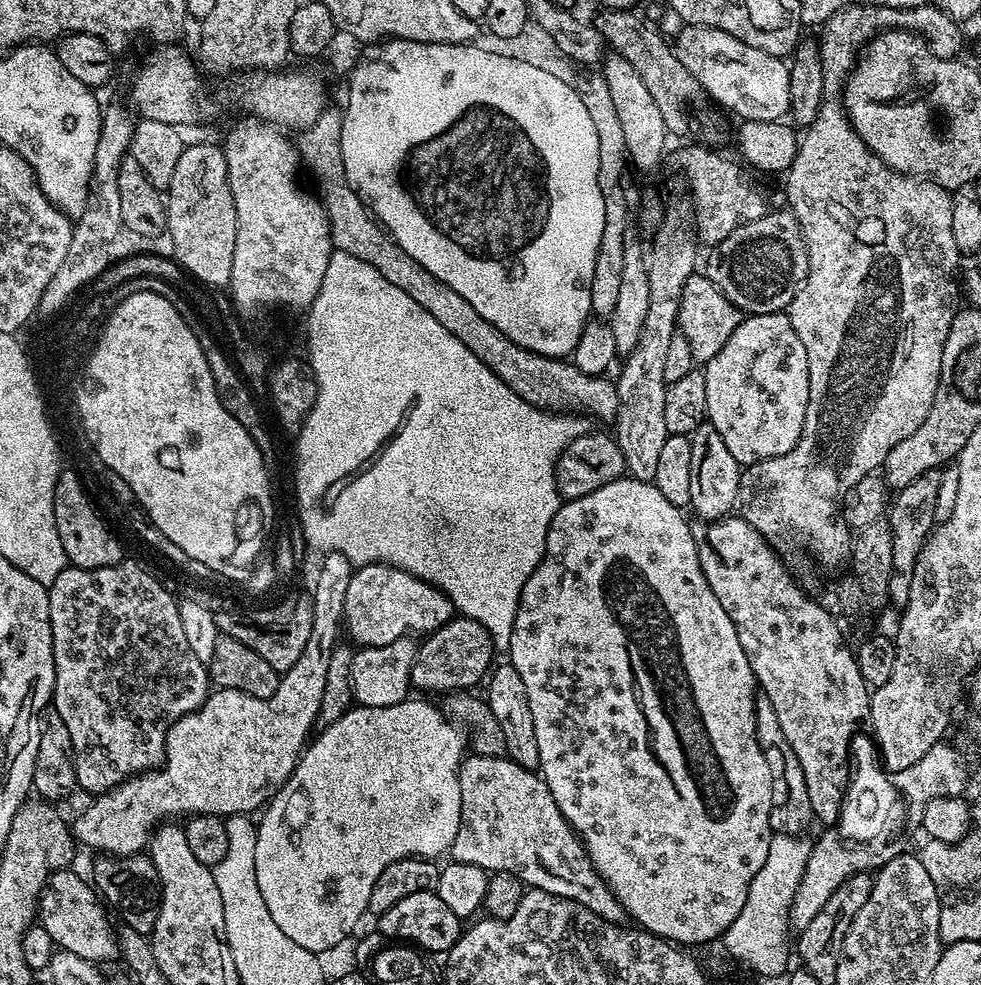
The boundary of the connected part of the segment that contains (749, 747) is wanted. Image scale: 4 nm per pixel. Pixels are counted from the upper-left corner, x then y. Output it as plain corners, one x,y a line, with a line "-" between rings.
621,478
606,482
604,486
599,486
598,490
585,496
576,497
573,500
565,499
548,527
546,550
542,562
534,570
534,574
530,574
530,578
526,578
526,586
522,586
518,614
514,618
514,626
510,634
510,646
506,649
507,659
514,666
514,670
518,670
518,674
522,674
522,683
526,685
526,698
530,698
530,714
534,718
534,738
538,738
539,771
544,777
550,794
554,794
554,802
558,802
558,810
562,810
568,824
579,836
580,841
584,843
584,849
588,852
588,857
592,859
593,866
598,870
600,877
608,883
610,890
624,907
625,913
629,917
633,916
637,920
633,921
643,931
652,932
663,940
675,942
680,946
708,944
711,940
719,941
723,937
730,922
734,922
734,918
738,918
738,910
742,910
742,906
746,906
748,887
750,882
754,882
754,876
758,874
758,870
762,870
762,862
766,862
766,854
770,854
770,842
774,835
770,826
770,814
774,803
774,797
772,797
774,773
768,765
768,759
764,756
764,751
760,749
760,743
756,737
756,698
758,695
756,676
752,673
748,655
742,650
742,642
738,638
734,622
730,622
726,610
722,610
722,602
718,602
718,598
714,598
714,590
710,590
710,586
706,582
704,571
700,565
698,540
697,537
692,537
692,528
688,525
688,520
684,515
685,513
681,509
676,508
668,501
666,494
662,494
662,490
656,488
655,483
635,478

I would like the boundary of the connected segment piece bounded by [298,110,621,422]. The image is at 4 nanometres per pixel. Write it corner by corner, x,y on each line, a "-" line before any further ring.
325,110
313,124
309,124
307,128
299,133
298,151
307,169
309,166
312,170
312,176
316,179
317,186
320,187
318,196
325,210
328,211
328,224
332,227
333,249
356,256
362,262
374,266
374,270
378,270
378,274
382,274
382,278
386,278
386,282
390,282
390,286
398,286
398,290
402,290
402,294
414,298
414,302
418,306
422,306
422,310
430,313
442,327
450,330
450,334
454,334
454,338
458,338
458,342
462,342
462,346
466,346
466,350
473,352
494,375
502,378
502,382
506,382
508,391
518,394
526,402
530,402
539,408
547,408
549,412
561,414
584,413
592,418
597,416
600,420
615,421
620,413
621,400
617,385
612,380
610,382
604,376
587,376
582,374
582,370
578,370
571,362
565,362
555,356
543,356
537,352
520,348
518,342
506,338
506,334
502,330
498,330
493,324
486,322
486,318
482,318
482,314
478,314
478,310
474,310
474,306
470,306
470,302
466,302
466,298
462,298
454,290
450,290
450,286
443,284
439,276
430,274
417,260
410,258
410,254
406,254
406,250
402,250
402,246
396,244
396,241
374,219
360,193
353,188
352,183
348,181
347,174
344,173
342,146
340,145
340,121
342,116
339,111
332,111

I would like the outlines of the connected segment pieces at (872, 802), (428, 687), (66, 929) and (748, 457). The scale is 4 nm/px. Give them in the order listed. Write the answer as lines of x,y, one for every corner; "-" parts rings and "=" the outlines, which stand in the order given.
863,732
852,736
849,748
852,769
851,780
843,800
843,808
836,828
845,841
859,844
874,840
891,839
905,827
907,809
891,777
885,772
878,759
878,750
873,737
=
453,617
423,640
411,668
410,684
415,689
418,687
428,692
440,692
439,694
468,690
474,688
479,681
481,683
493,665
492,655
496,649
489,632
476,619
=
72,870
52,873
50,887
42,900
44,929
46,934
50,934
57,949
78,954
78,958
86,958
93,962
112,959
115,961
118,956
117,933
114,928
112,932
112,924
108,921
109,913
97,889
89,881
88,884
82,877
75,876
=
784,312
745,315
734,334
730,334
726,346
722,346
722,350
718,350
718,354
703,365
702,371
706,378
708,420
722,434
730,454
737,456
741,465
754,464
770,456
781,456
796,445
806,418
810,378
806,346
802,346
802,338
798,338
790,318

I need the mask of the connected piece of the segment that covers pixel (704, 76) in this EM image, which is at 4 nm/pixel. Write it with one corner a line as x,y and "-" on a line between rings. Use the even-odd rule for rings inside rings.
684,26
676,36
674,51
679,62
704,87
708,96
722,107
729,108
740,115
741,121
757,120
758,122
783,121
788,116
790,106
790,74
789,65
779,56
771,56
738,38
734,34
726,34
726,30
717,28
702,28
699,26

